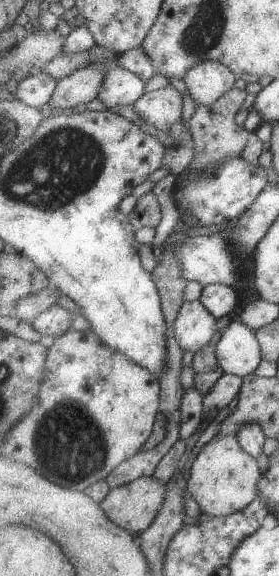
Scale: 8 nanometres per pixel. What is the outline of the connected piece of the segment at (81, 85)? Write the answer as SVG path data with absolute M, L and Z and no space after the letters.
M100 62L97 64L88 64L84 68L77 70L70 76L58 81L58 89L51 98L50 105L54 112L70 111L73 107L81 105L81 103L89 103L99 98L103 89L104 81L106 80L109 69L105 70Z

